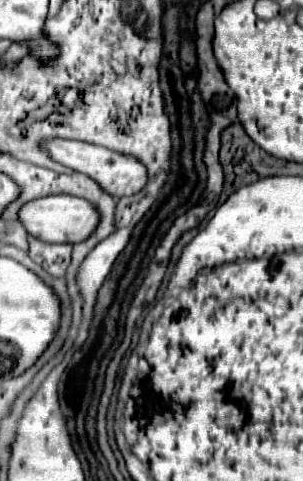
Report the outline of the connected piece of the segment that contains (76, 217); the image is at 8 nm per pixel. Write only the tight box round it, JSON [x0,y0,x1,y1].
[20,196,100,244]

